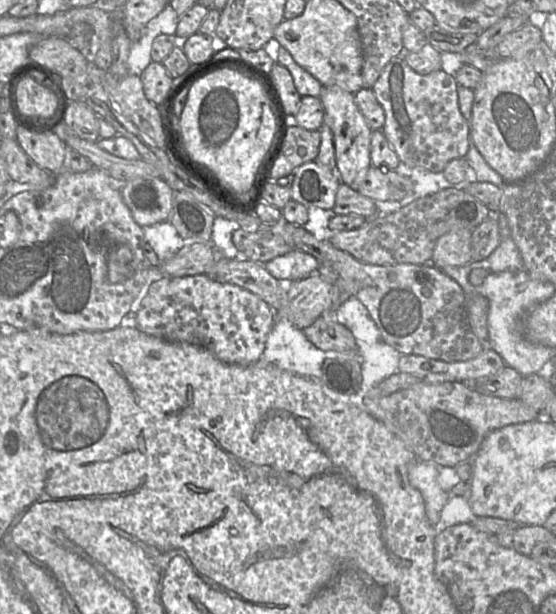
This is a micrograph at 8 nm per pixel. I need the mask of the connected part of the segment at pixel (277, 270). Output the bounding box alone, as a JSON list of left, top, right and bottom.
[265,250,319,285]

